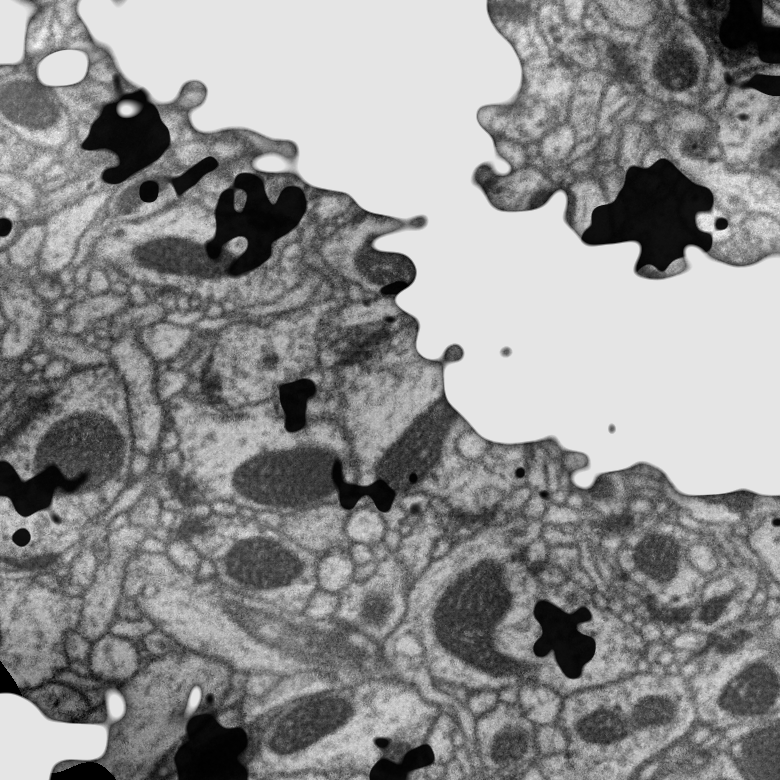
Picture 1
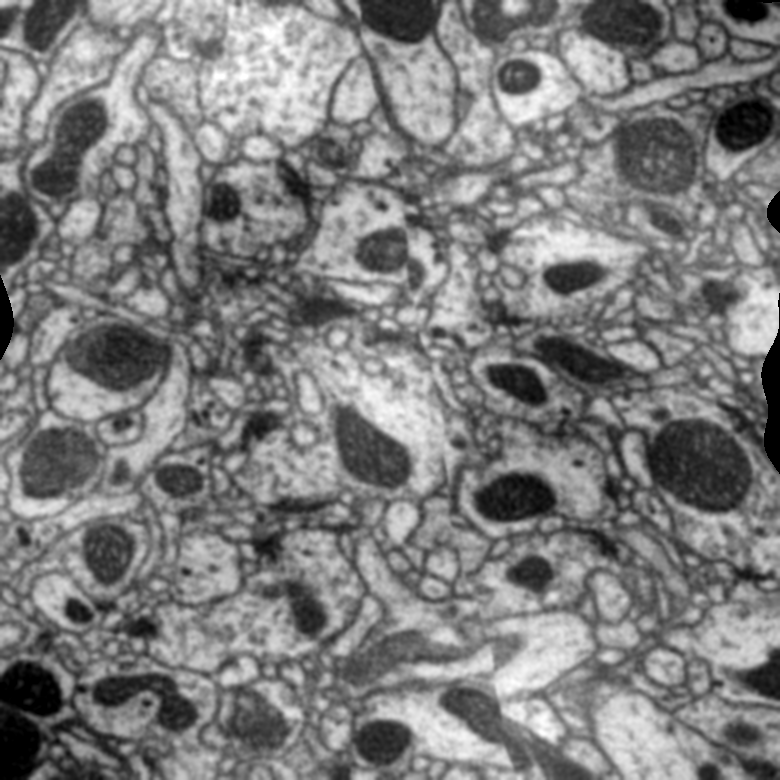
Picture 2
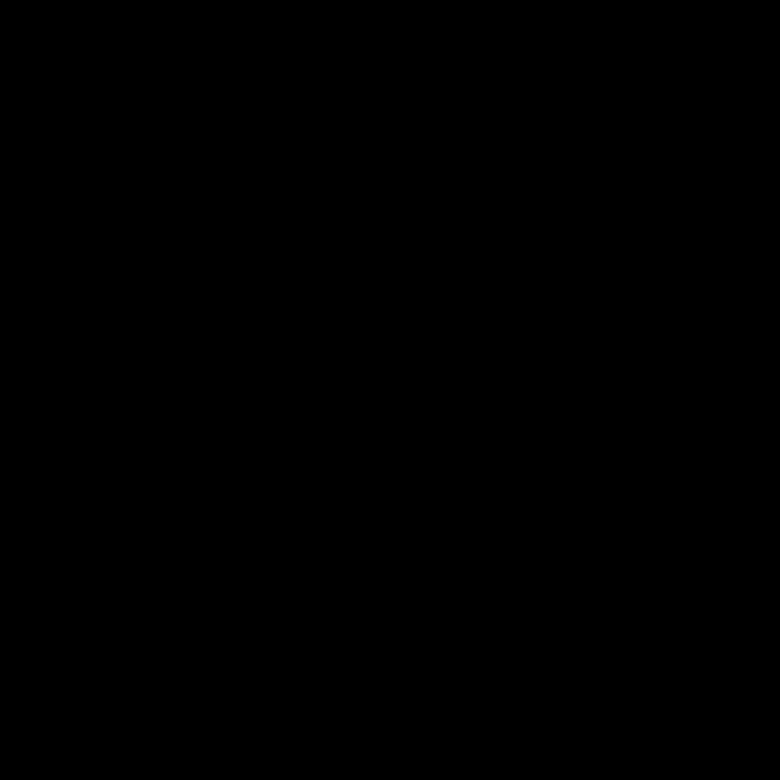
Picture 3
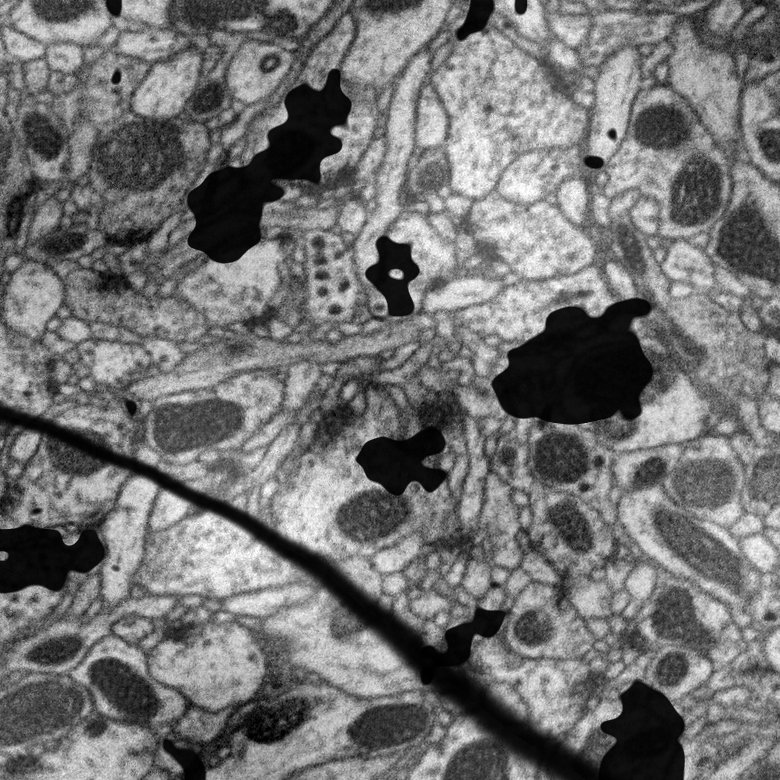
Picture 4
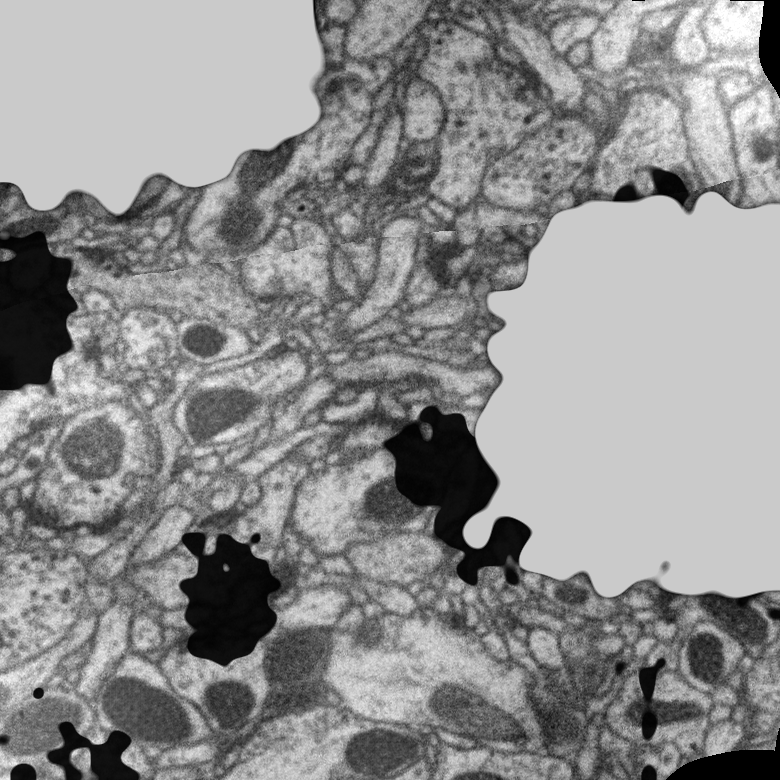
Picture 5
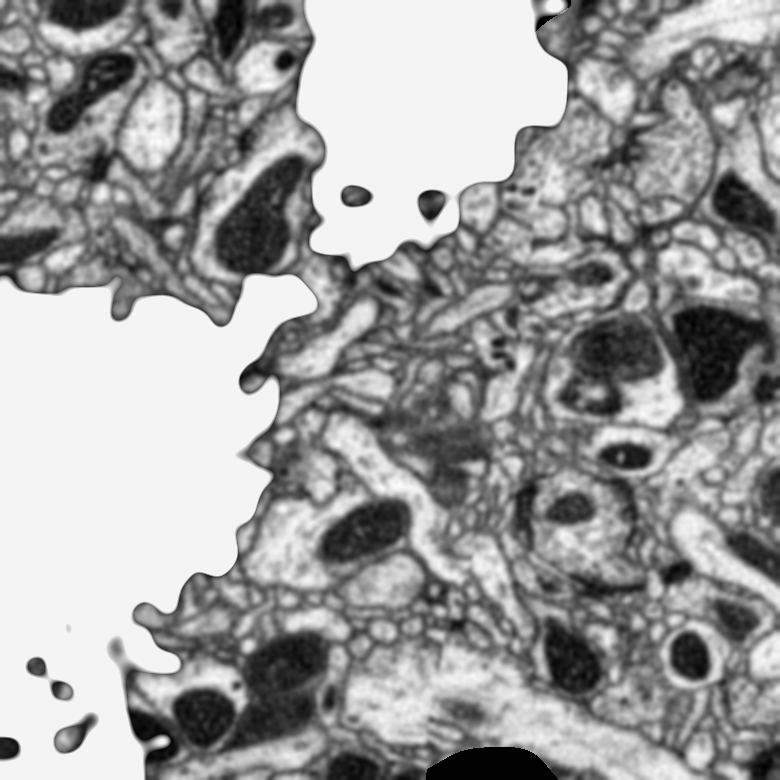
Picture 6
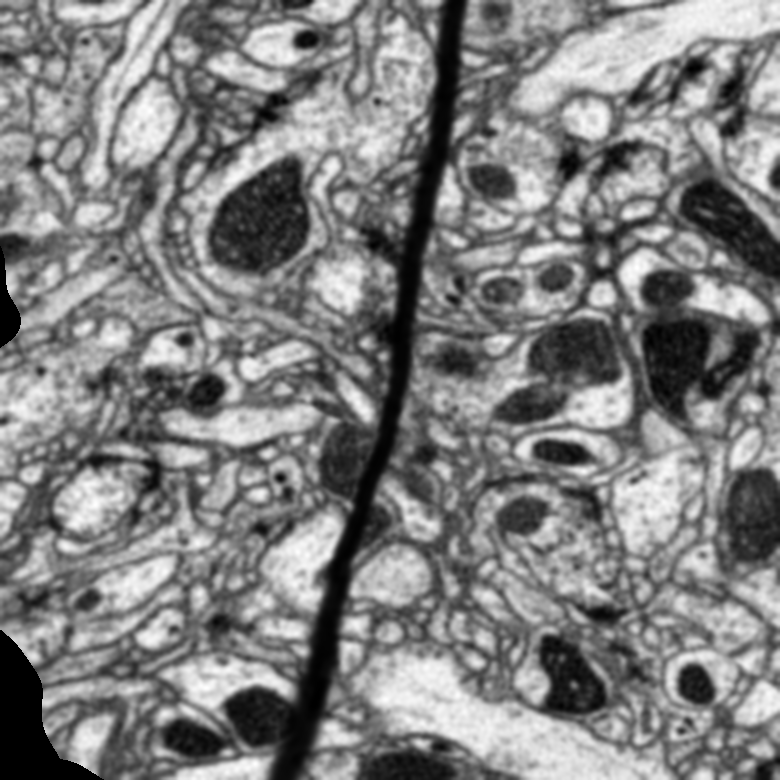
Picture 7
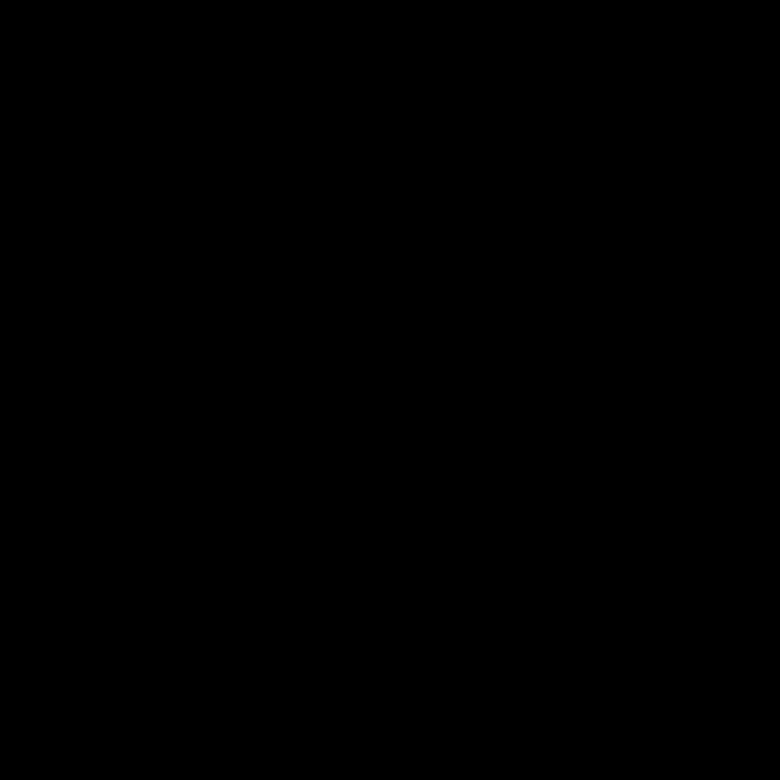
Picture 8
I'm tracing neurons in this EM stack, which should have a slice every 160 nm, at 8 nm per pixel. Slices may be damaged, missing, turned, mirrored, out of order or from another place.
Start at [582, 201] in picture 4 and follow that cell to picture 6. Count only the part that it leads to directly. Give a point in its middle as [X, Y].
[592, 213]

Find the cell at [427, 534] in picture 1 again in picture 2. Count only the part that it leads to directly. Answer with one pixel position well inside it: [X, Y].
[424, 642]

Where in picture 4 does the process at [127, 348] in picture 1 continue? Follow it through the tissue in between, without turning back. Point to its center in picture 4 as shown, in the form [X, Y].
[126, 529]

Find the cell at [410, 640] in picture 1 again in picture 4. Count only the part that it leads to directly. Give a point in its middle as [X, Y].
[559, 693]

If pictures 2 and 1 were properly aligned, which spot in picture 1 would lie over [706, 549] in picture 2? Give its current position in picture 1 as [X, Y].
[76, 535]

